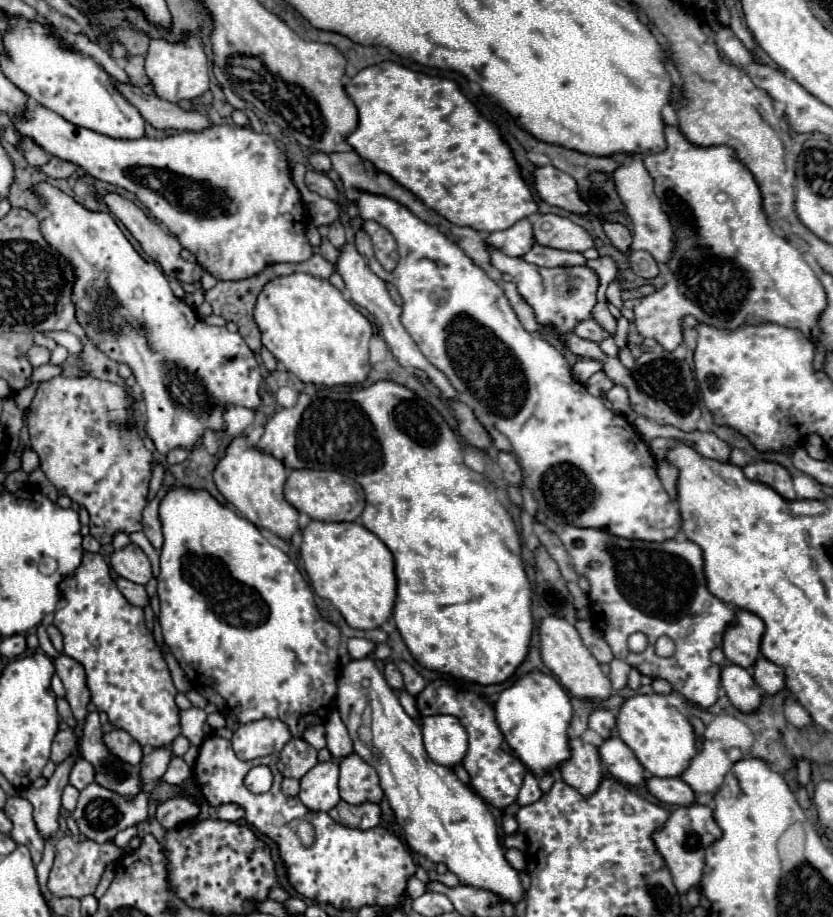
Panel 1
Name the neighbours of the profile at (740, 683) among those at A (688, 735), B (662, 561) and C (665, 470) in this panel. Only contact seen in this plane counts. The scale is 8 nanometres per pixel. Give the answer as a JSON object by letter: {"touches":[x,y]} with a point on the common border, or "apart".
{"A":"apart","B":{"touches":[720,679]},"C":"apart"}

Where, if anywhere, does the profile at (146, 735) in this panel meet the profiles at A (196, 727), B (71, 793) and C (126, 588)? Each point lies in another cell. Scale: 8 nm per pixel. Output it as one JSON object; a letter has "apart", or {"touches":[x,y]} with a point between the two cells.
{"A":{"touches":[179,722]},"B":"apart","C":{"touches":[124,595]}}

